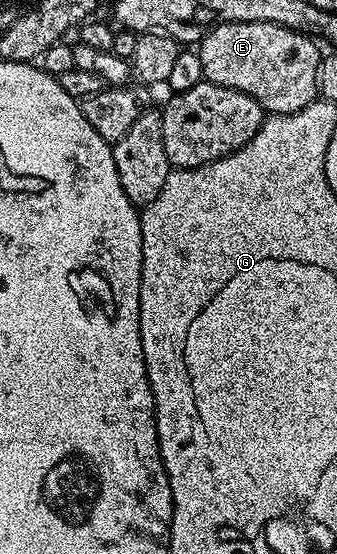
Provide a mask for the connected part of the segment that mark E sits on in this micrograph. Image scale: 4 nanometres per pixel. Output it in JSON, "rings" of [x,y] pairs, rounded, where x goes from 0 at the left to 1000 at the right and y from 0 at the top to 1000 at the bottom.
{"rings":[[[659,40],[605,61],[599,76],[588,78],[585,96],[596,101],[611,146],[751,173],[751,181],[763,181],[795,208],[866,206],[938,182],[947,166],[941,123],[953,103],[944,81],[950,78],[932,67],[807,40]]]}

